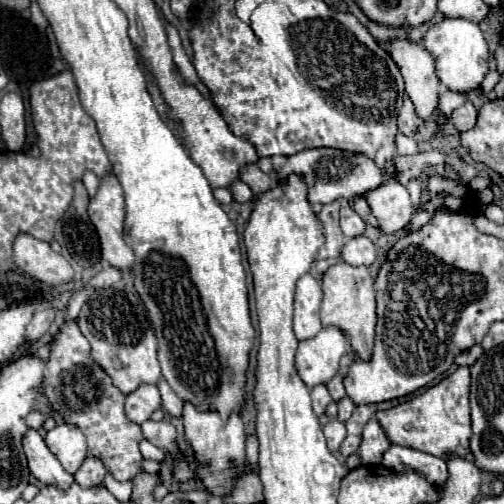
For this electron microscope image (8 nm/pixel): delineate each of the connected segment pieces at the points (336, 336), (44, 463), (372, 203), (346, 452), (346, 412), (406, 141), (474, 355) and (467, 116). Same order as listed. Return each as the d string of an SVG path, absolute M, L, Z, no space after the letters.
M325 326L317 336L301 340L295 360L301 380L309 388L329 382L337 374L339 358L347 348L349 340L337 326Z
M33 428L29 430L23 446L25 446L25 456L29 460L29 470L41 484L51 484L57 486L59 490L67 490L75 482L73 474L65 472L61 462L49 452L37 430Z
M397 180L385 182L379 188L369 190L365 194L365 200L373 216L379 220L381 232L385 234L393 234L407 228L413 216L413 204L411 204L409 192Z
M347 436L347 438L343 440L343 444L341 444L339 452L347 458L347 456L351 456L351 454L355 454L355 452L357 452L359 442L361 442L361 438L359 438L359 436Z
M343 396L341 400L337 400L337 404L339 404L339 420L341 422L347 422L349 420L349 416L351 416L351 412L353 412L353 408L355 408L355 404L353 404L353 400L349 398L349 396Z
M397 134L395 136L395 148L397 148L397 154L417 154L417 142L413 142L411 138L403 136L403 134Z
M473 346L473 348L465 350L465 352L461 352L461 354L455 358L455 364L459 364L459 366L473 366L473 364L479 360L481 354L483 354L483 348L481 348L481 346Z
M465 102L457 110L453 110L449 120L451 120L451 124L455 126L457 132L471 130L475 126L475 122L477 122L477 110L475 110L475 106L471 102Z

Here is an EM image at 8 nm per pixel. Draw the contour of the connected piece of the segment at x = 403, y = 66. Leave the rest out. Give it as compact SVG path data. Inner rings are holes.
M393 40L391 58L397 62L403 74L405 92L415 104L417 114L427 120L439 106L441 92L441 82L435 76L435 58L425 50L423 44L409 40Z

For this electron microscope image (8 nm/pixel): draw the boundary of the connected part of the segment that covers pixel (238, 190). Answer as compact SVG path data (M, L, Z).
M233 180L229 184L229 192L233 194L233 200L237 200L237 202L249 202L253 198L251 188L245 182L241 182L241 180Z

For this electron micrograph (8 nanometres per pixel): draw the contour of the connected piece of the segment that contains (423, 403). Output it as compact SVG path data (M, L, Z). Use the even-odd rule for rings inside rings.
M457 368L439 384L427 388L425 392L389 410L379 410L375 416L391 444L409 446L413 450L421 450L439 458L457 456L457 458L473 460L473 454L469 450L469 440L471 440L470 385L469 368Z

